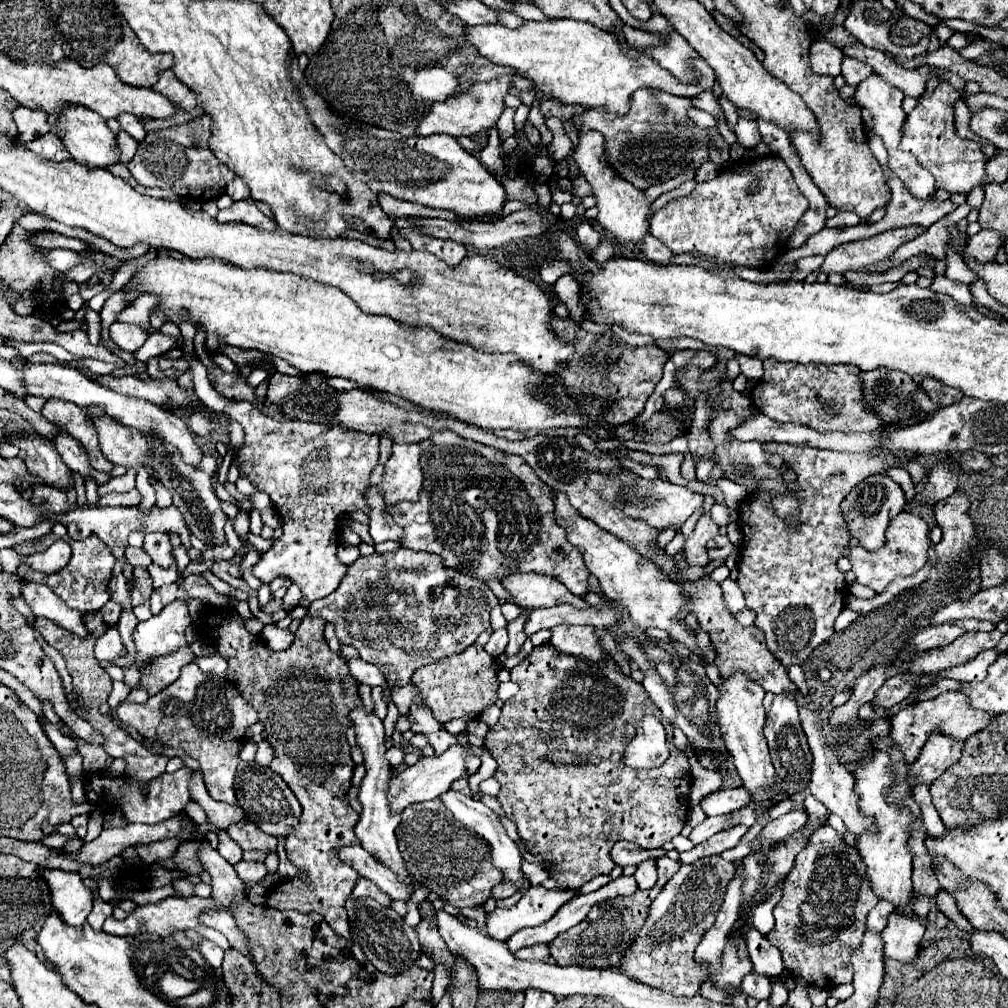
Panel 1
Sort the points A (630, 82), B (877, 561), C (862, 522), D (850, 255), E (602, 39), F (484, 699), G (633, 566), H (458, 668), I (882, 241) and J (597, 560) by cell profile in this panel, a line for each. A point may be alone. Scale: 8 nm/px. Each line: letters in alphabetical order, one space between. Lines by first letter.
A E
B
C
D I
F H
G J

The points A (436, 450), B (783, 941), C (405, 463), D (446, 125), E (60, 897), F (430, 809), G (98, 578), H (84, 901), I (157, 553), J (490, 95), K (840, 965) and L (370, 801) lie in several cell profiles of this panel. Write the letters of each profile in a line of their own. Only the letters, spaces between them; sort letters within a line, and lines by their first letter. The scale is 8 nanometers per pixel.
A
B K
C
D J
E H
F
G
I
L

